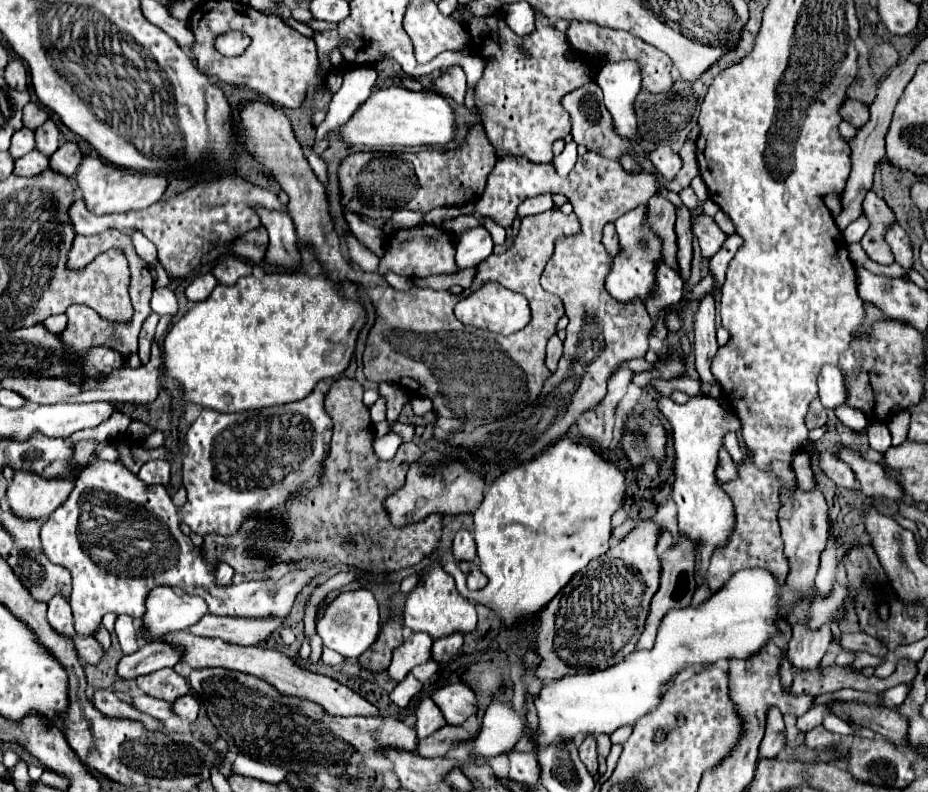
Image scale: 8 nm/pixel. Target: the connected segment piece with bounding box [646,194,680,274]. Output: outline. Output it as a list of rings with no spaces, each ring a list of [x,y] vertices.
[[[652,196],[652,200],[648,200],[646,204],[646,226],[660,236],[662,240],[662,260],[680,274],[680,266],[678,266],[678,240],[676,240],[676,232],[674,232],[674,208],[670,200],[664,200],[662,196]]]

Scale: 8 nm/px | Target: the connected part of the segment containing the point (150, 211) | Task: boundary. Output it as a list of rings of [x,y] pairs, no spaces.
[[[222,176],[218,180],[208,180],[202,184],[196,184],[194,188],[188,188],[186,192],[176,194],[174,198],[160,200],[146,208],[144,212],[124,212],[124,214],[108,214],[108,216],[94,216],[86,210],[84,200],[74,200],[68,208],[70,222],[76,230],[76,234],[82,236],[94,236],[104,232],[106,228],[120,228],[124,234],[132,234],[134,230],[140,230],[154,246],[158,248],[158,260],[164,266],[164,270],[172,278],[184,278],[188,272],[192,272],[202,256],[212,248],[224,246],[236,236],[242,236],[244,232],[260,226],[260,216],[256,214],[256,208],[276,210],[282,214],[288,214],[288,206],[280,202],[276,192],[256,188],[254,184]]]

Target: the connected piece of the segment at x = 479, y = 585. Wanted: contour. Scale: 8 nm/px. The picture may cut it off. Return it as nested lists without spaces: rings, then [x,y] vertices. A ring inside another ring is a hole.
[[[474,568],[474,570],[468,574],[468,588],[470,588],[470,590],[482,590],[486,584],[488,584],[488,578],[486,578],[478,568]]]

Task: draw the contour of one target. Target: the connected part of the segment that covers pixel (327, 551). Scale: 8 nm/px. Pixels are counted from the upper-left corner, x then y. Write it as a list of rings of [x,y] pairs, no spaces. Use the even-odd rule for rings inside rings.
[[[338,378],[326,390],[324,404],[326,404],[326,412],[334,420],[334,436],[330,442],[328,458],[324,460],[326,470],[324,470],[324,484],[320,486],[320,490],[312,492],[312,496],[298,496],[296,500],[290,500],[284,508],[276,508],[276,512],[268,512],[268,516],[256,516],[256,520],[248,520],[248,524],[244,524],[244,528],[240,528],[236,536],[228,536],[228,538],[204,536],[202,548],[207,562],[212,565],[228,562],[234,566],[236,572],[246,574],[252,570],[266,570],[272,564],[292,564],[298,560],[330,558],[378,576],[414,566],[432,554],[432,550],[440,544],[442,538],[442,514],[430,514],[420,522],[404,524],[398,528],[390,522],[390,514],[384,508],[386,498],[404,486],[406,472],[410,464],[422,458],[422,450],[414,442],[410,442],[410,444],[402,444],[392,460],[388,462],[376,460],[376,454],[372,452],[374,432],[372,432],[370,412],[362,404],[362,394],[364,388],[352,378]]]

